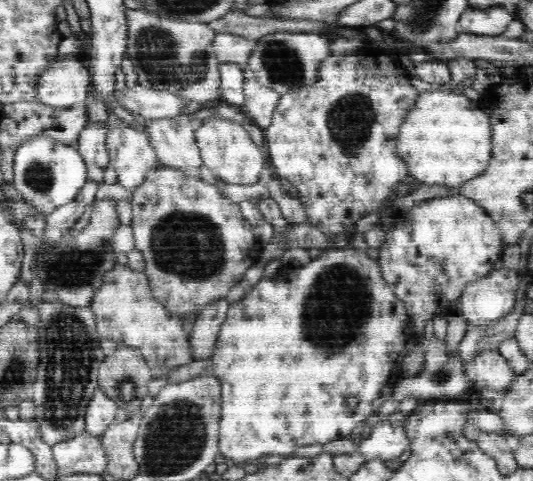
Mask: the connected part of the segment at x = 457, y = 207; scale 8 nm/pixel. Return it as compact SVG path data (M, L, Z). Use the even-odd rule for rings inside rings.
M459 193L443 198L431 198L415 204L411 210L396 213L393 220L395 220L395 228L391 228L391 230L389 230L385 227L384 244L379 248L380 255L377 260L378 268L381 269L381 274L383 279L385 279L386 284L389 285L389 288L393 289L394 296L396 296L399 301L403 302L406 314L411 316L413 326L415 326L417 330L423 330L425 322L427 322L431 316L444 318L451 316L455 301L459 300L463 289L470 282L475 282L477 279L483 278L486 274L489 274L489 272L493 270L493 264L501 258L501 254L503 254L503 250L505 248L505 243L502 241L502 236L497 228L497 225L494 224L493 219L485 212L485 209L482 206L479 206L479 204L477 204L474 200L471 200Z

